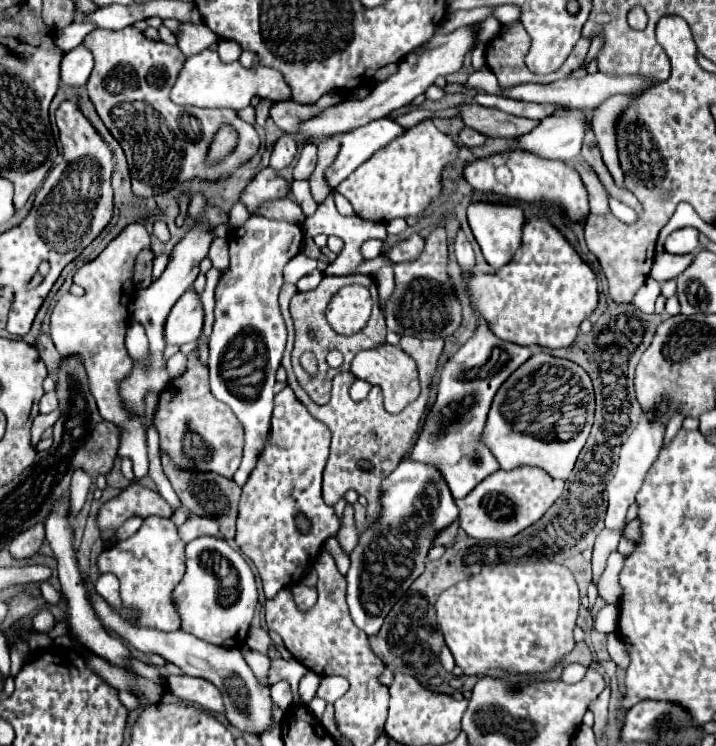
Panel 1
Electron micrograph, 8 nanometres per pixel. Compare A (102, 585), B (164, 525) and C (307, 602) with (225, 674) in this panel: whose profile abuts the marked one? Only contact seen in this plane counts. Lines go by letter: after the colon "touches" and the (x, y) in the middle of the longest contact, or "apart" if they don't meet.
A: touches (108, 602)
B: touches (154, 628)
C: apart

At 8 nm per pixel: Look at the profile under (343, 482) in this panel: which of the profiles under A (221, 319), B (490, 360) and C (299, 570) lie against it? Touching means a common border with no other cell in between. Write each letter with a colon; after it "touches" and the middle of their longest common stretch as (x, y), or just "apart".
A: touches (284, 322)
B: touches (418, 433)
C: touches (329, 442)

